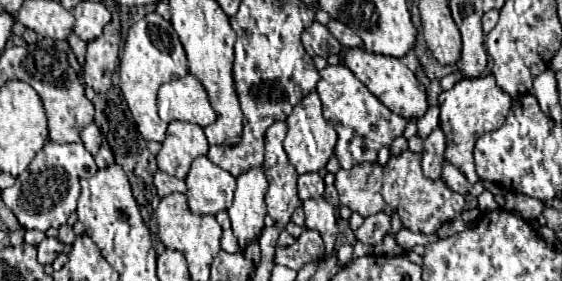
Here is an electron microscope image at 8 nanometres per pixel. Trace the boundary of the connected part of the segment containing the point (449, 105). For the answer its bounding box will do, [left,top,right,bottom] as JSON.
[440,77,512,183]

